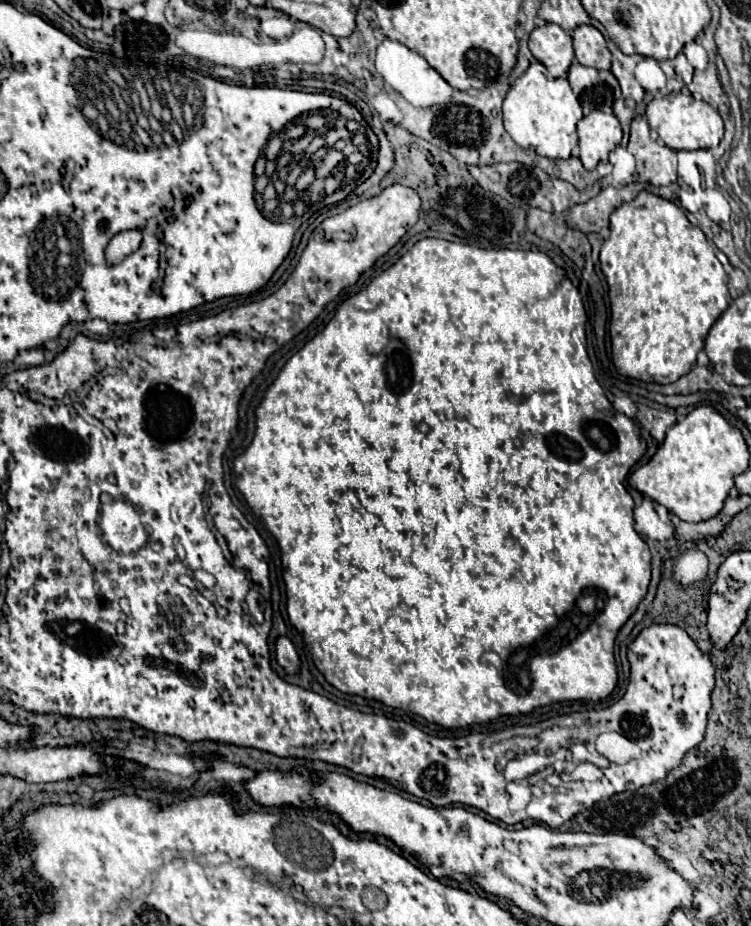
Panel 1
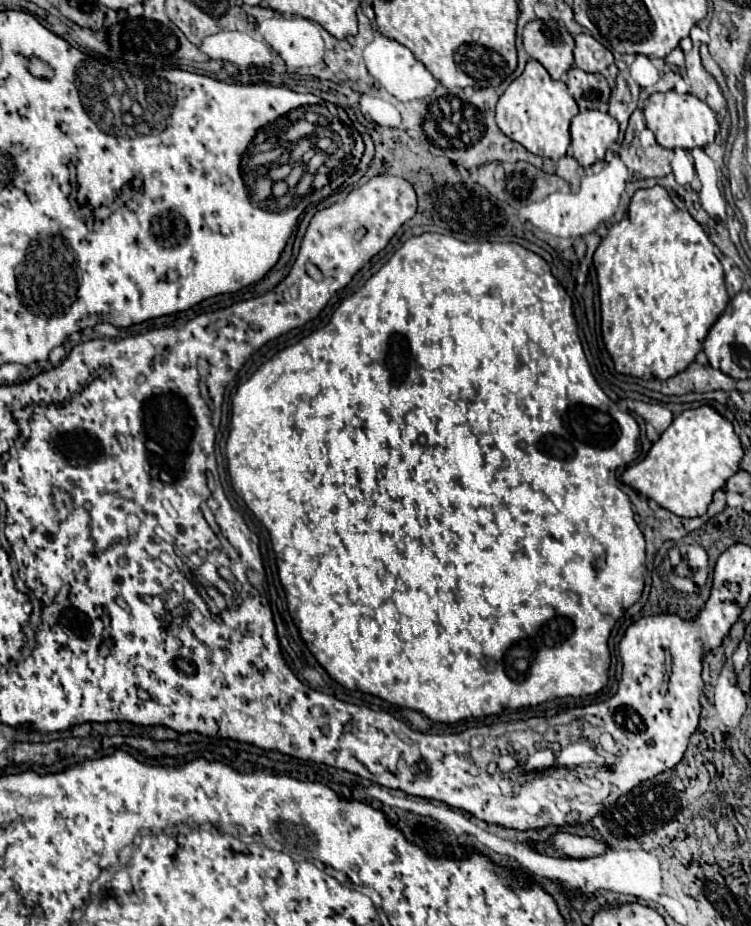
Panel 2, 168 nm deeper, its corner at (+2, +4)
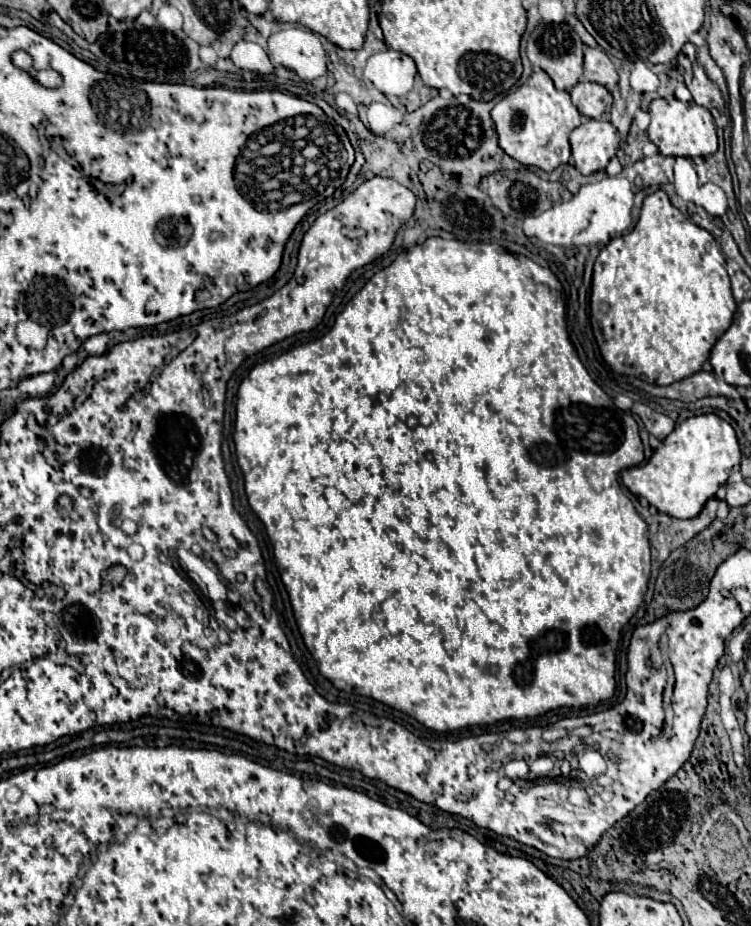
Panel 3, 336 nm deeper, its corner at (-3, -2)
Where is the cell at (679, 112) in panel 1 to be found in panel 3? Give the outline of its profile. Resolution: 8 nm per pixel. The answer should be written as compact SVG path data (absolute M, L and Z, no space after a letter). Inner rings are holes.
M675 97L671 99L655 99L649 105L649 115L651 123L647 129L649 139L659 147L661 155L667 157L705 157L717 151L717 133L715 133L715 123L711 113L695 105L693 101L683 103L677 101Z

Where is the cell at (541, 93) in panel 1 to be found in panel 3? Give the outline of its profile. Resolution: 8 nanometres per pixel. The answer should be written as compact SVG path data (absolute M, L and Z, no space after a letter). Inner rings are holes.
M533 69L527 83L511 91L491 109L491 119L499 137L499 147L523 165L535 165L551 173L571 157L569 133L581 125L581 113L571 103L567 91L557 91L551 77L543 69Z

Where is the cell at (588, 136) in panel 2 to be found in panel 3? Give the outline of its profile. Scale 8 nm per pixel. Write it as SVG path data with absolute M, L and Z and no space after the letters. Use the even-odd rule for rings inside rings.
M589 119L573 129L569 143L575 167L583 175L591 175L605 169L609 159L615 157L619 149L619 133L609 121Z

